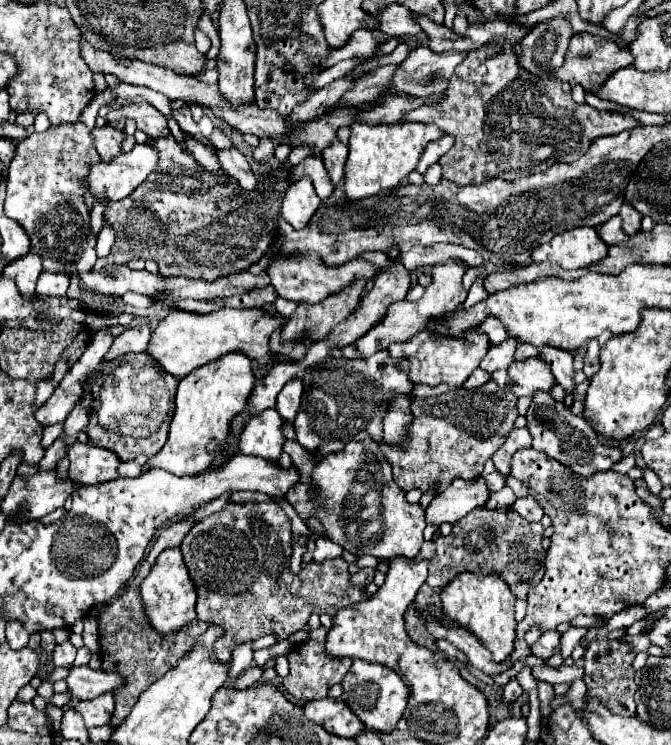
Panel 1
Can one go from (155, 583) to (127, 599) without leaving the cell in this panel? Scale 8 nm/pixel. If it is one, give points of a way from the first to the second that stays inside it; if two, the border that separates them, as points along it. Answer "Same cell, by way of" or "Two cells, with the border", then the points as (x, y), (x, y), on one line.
Two cells, with the border (180, 547), (169, 547), (161, 551), (148, 577), (141, 585), (142, 608), (148, 619), (149, 627), (160, 634), (177, 632), (197, 619)

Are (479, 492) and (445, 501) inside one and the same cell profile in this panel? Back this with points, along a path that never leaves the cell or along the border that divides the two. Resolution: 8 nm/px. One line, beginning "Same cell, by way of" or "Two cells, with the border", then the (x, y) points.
Same cell, by way of (471, 492)

